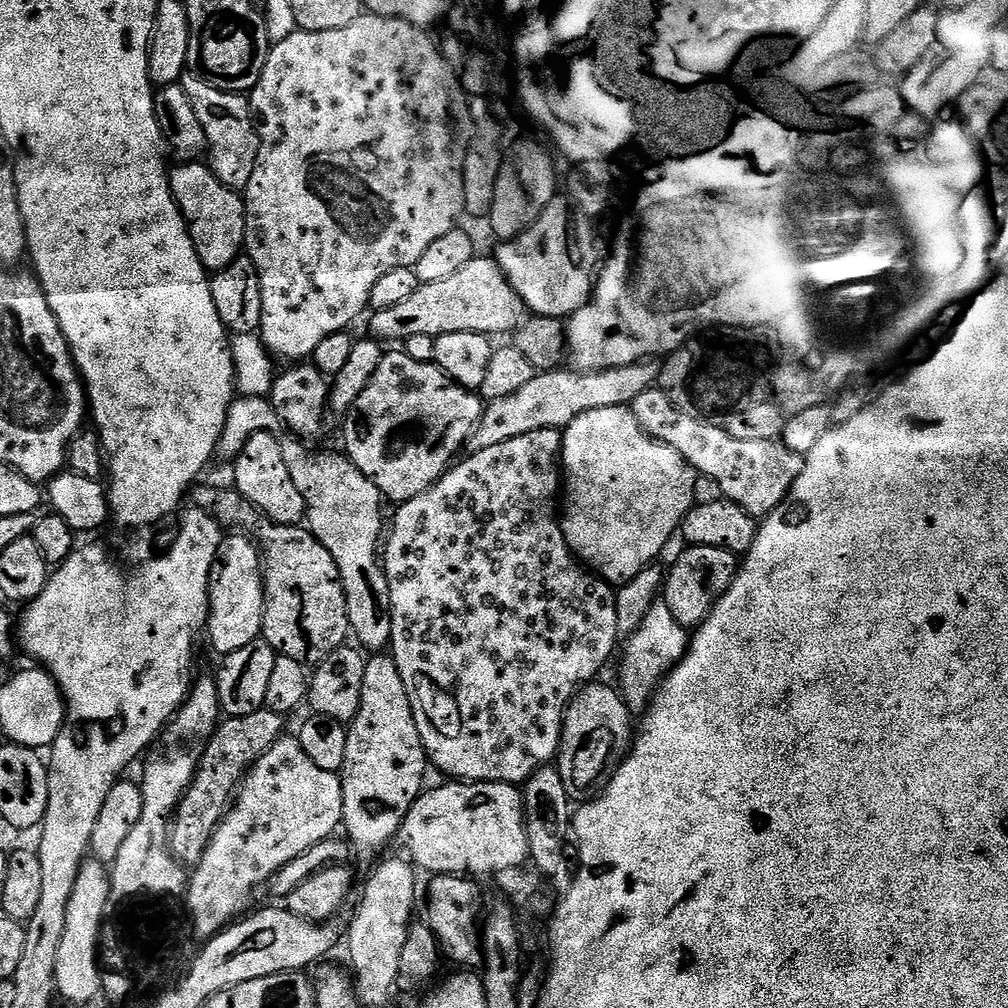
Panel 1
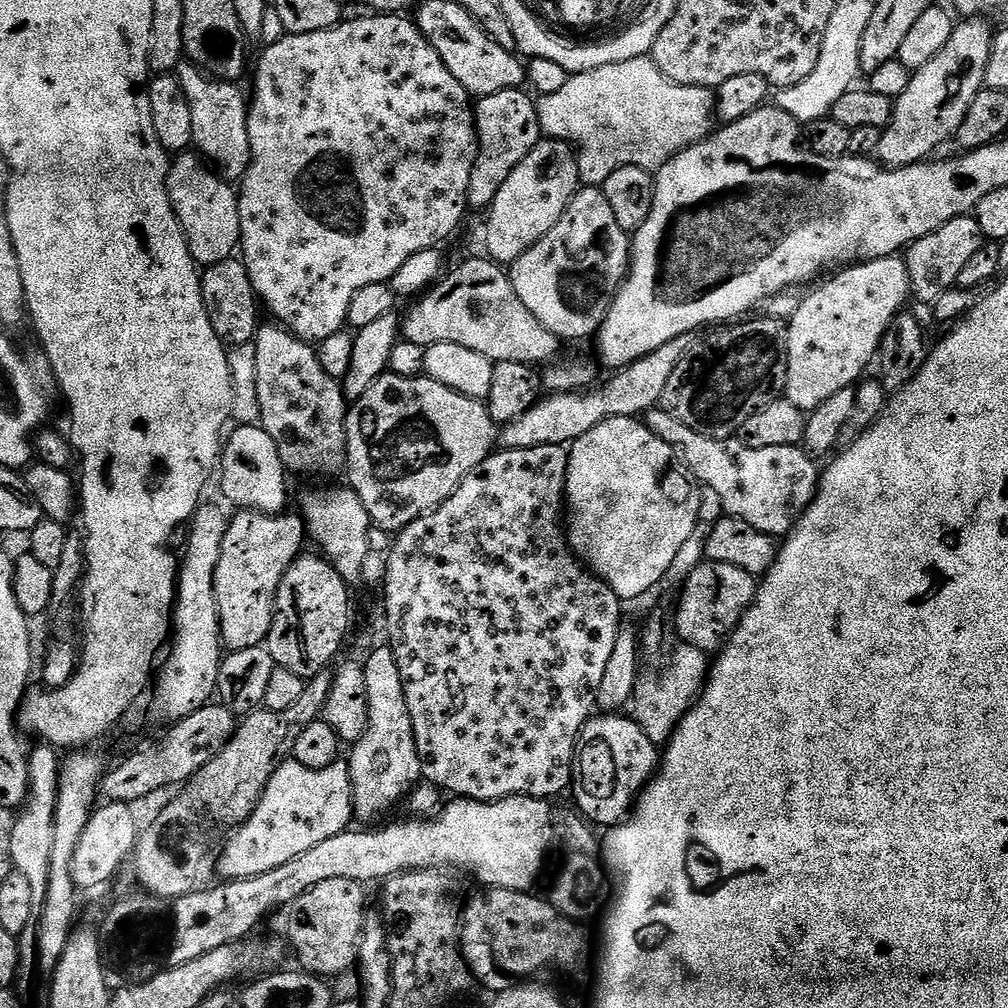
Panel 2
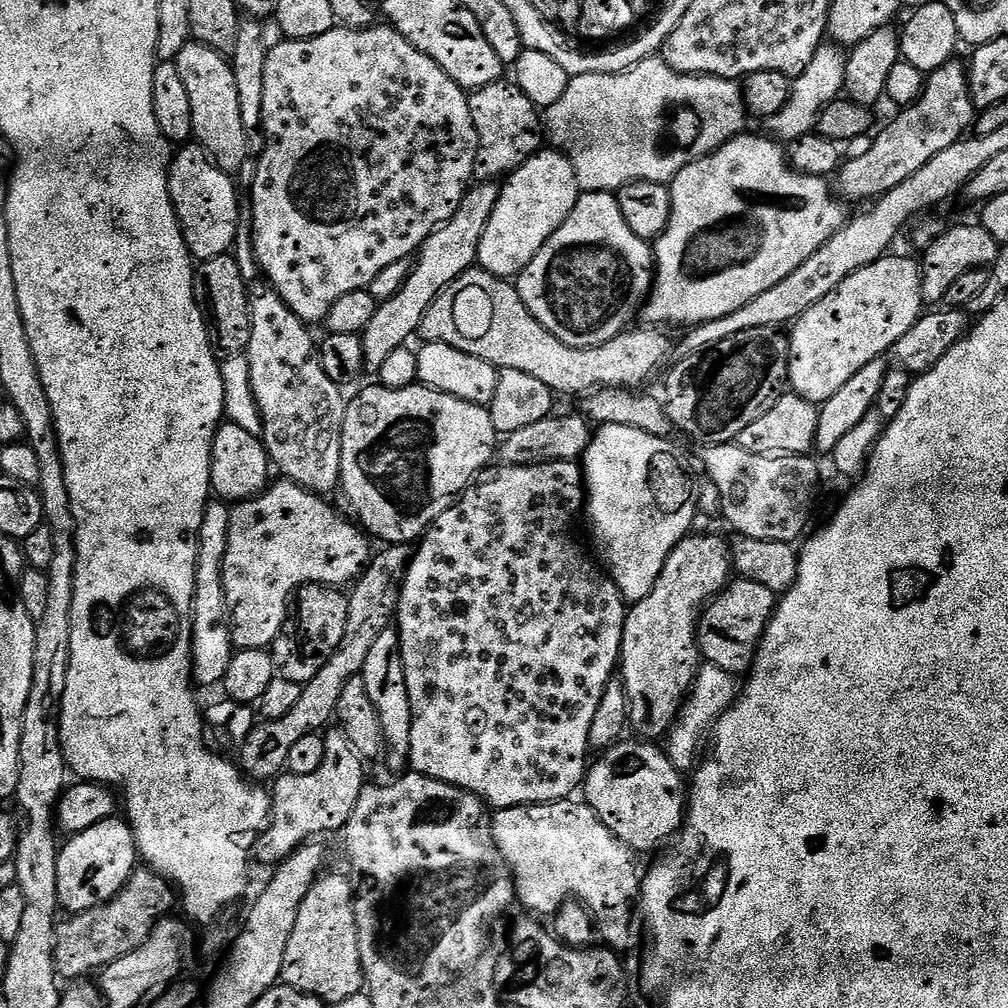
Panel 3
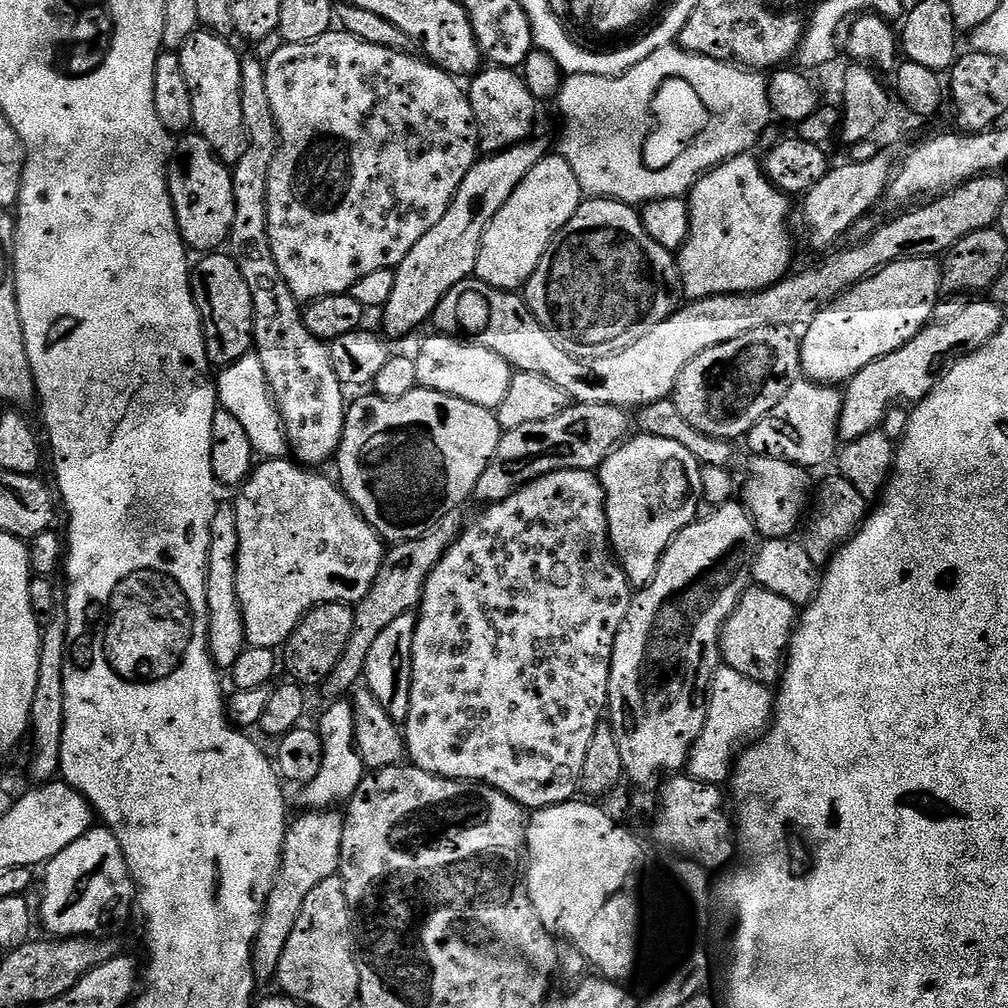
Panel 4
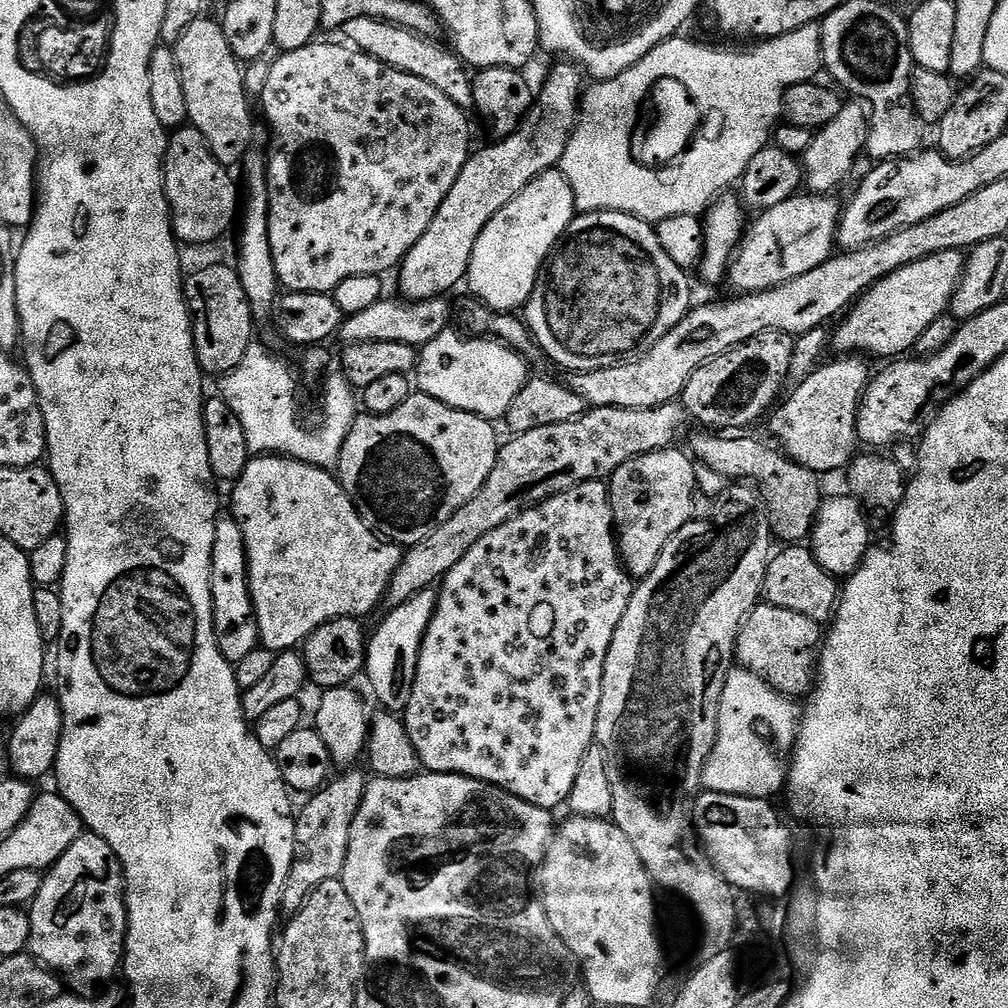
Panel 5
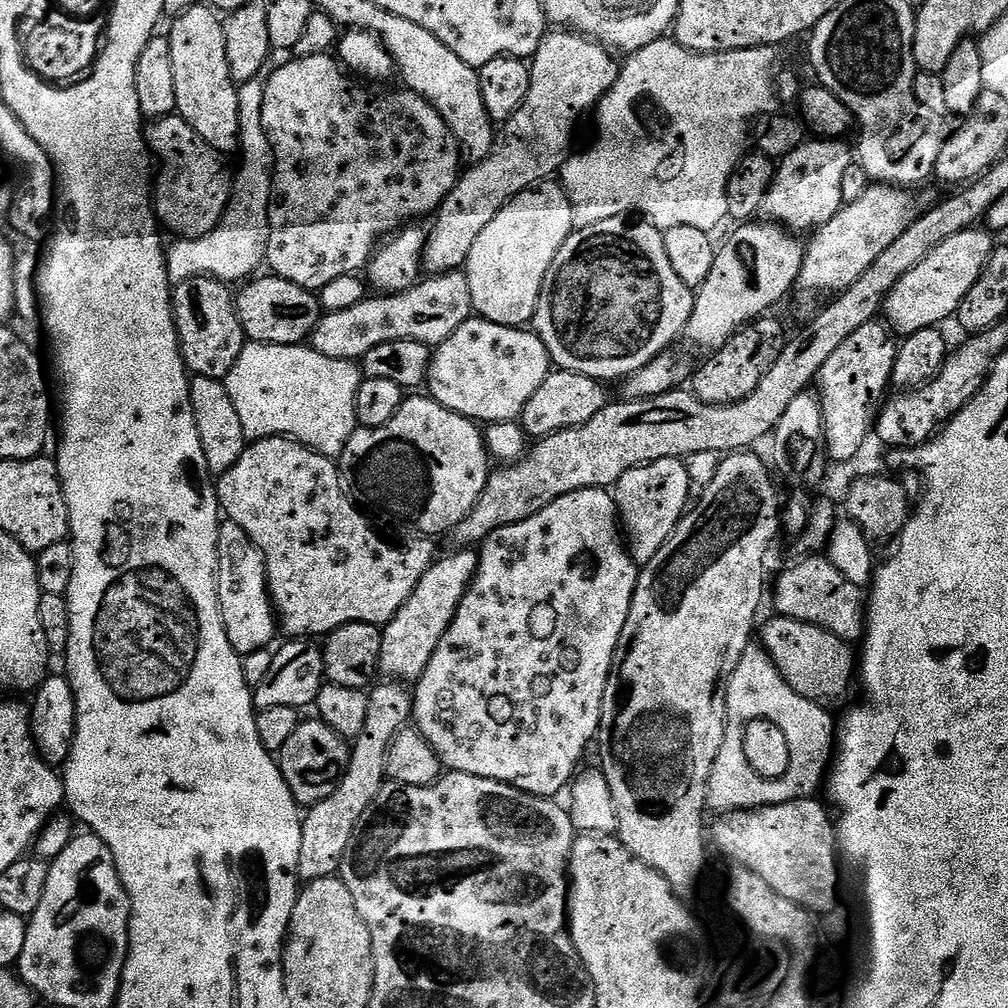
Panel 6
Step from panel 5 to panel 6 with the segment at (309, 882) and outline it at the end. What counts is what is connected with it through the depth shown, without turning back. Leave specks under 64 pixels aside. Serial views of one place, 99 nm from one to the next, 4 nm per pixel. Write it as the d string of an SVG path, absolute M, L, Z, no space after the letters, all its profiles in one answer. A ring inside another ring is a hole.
M383 683L368 692L366 726L362 726L362 734L351 741L348 764L340 781L336 783L336 788L303 813L300 826L302 840L298 854L298 876L301 881L321 880L339 873L350 834L354 834L354 826L358 826L358 818L362 818L362 810L374 802L378 790L386 783L386 750L390 750L390 742L397 730L412 720L412 698L403 683Z

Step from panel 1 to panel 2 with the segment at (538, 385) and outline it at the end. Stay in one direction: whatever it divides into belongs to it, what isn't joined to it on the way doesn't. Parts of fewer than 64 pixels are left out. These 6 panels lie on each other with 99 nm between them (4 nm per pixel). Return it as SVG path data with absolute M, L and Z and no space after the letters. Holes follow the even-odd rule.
M697 333L682 334L674 338L674 342L666 342L666 346L658 346L650 354L638 358L627 368L621 368L615 373L613 380L604 384L601 392L585 390L575 392L557 392L545 395L536 401L534 407L526 410L516 420L503 425L498 432L498 444L501 449L533 448L547 444L571 445L572 441L582 438L594 426L610 418L643 417L659 405L662 394L666 390L666 382L670 382L670 374L678 367L678 362L686 358L698 339Z

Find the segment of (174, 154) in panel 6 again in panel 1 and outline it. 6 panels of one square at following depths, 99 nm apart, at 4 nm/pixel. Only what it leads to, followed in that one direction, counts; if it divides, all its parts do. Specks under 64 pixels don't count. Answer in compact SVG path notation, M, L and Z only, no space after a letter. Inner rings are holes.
M184 162L176 167L180 168L173 172L171 169L168 186L188 225L188 234L196 247L198 258L208 270L230 266L241 255L244 242L244 202L241 193L221 184L203 163Z

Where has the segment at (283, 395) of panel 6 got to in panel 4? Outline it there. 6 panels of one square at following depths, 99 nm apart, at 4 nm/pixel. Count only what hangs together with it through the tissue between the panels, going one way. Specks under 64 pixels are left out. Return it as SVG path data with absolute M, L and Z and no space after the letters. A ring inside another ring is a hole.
M253 350L238 358L238 362L223 365L219 372L220 377L217 375L214 380L219 407L242 422L242 430L246 430L246 438L250 438L250 446L257 457L281 459L289 451L288 441L284 439L284 427L274 418L272 391L268 389L266 372L262 370L262 358Z

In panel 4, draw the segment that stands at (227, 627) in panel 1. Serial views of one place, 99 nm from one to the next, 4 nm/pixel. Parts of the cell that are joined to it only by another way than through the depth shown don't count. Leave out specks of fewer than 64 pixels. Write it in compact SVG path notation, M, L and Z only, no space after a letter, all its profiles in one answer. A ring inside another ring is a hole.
M288 458L278 460L264 460L253 467L252 475L244 481L239 489L240 497L234 500L236 509L236 521L238 522L238 554L236 555L236 589L238 590L238 602L242 610L242 622L244 623L244 638L247 647L279 649L287 644L290 634L299 626L300 620L319 604L347 604L355 606L359 604L366 594L370 594L370 586L374 586L374 578L378 578L378 570L382 566L386 555L385 541L374 531L359 510L349 500L339 483L335 479L327 480L319 476L319 471L309 470L299 463Z

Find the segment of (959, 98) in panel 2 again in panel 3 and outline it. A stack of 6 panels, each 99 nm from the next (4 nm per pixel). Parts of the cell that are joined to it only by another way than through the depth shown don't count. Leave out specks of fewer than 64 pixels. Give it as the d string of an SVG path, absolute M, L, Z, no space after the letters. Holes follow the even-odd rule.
M955 62L943 64L937 72L931 73L927 77L923 95L914 103L907 105L901 112L904 113L881 136L879 134L875 137L875 143L862 158L845 159L841 163L838 169L838 177L840 176L838 192L841 197L860 198L868 200L867 202L875 201L926 166L940 151L946 150L948 146L952 146L962 139L966 132L964 128L971 129L974 124L974 105L969 92L968 73L965 65L963 63L962 65L955 64Z

